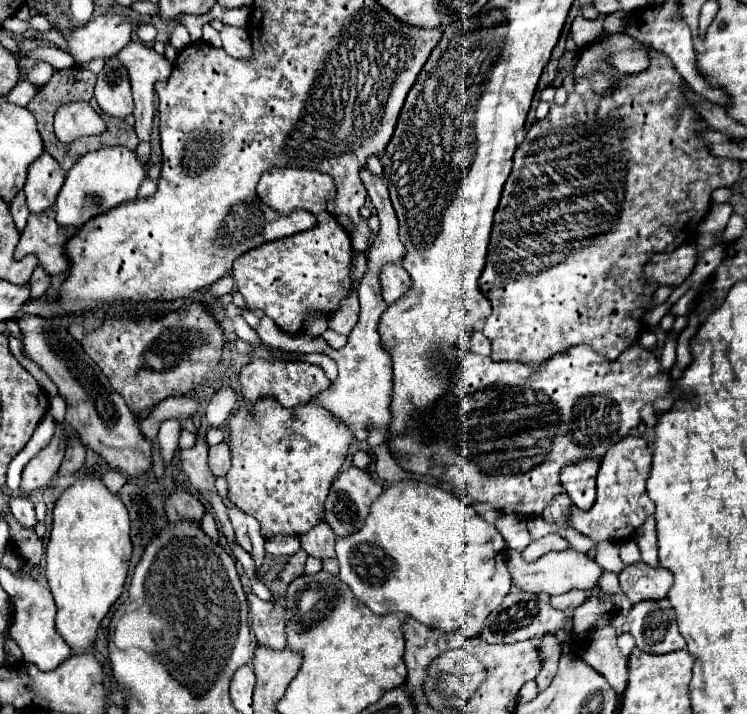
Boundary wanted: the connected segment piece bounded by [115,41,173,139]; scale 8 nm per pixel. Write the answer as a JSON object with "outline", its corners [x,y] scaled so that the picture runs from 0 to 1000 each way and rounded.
{"outline":[[[175,57],[154,80],[165,88],[175,111],[181,141],[181,183],[186,195],[199,195],[205,172],[205,119],[224,111],[232,91],[226,91],[218,77],[207,74],[186,57]]]}

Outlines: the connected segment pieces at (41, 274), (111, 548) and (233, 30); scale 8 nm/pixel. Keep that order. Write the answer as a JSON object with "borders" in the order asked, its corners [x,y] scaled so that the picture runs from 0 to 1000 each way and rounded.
{"borders":[[[[47,377],[44,388],[39,394],[39,399],[41,399],[41,416],[55,416],[63,408],[66,394],[68,394],[68,388],[63,388],[60,377]]],[[[130,662],[103,671],[71,710],[60,805],[76,845],[76,884],[98,912],[124,903],[135,867],[165,831],[175,783],[173,741],[175,727],[167,704],[141,682]]],[[[299,35],[296,41],[296,57],[299,69],[317,83],[325,83],[336,77],[336,55],[325,38],[312,38],[312,35]]]]}

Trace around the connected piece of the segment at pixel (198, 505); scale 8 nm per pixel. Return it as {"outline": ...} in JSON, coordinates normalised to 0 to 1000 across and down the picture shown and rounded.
{"outline":[[[237,682],[226,699],[221,702],[221,716],[229,732],[240,732],[245,727],[258,727],[258,730],[269,730],[274,710],[272,704],[258,696],[253,688],[248,688],[245,682]]]}

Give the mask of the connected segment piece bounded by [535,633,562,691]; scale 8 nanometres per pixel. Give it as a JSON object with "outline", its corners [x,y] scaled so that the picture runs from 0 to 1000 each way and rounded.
{"outline":[[[734,887],[726,894],[722,915],[724,915],[724,920],[727,920],[727,937],[722,940],[722,945],[719,945],[719,951],[716,951],[724,968],[727,968],[727,965],[735,959],[735,954],[743,948],[743,940],[747,938],[748,924],[752,917],[752,909],[750,910],[750,908],[746,892],[739,887]]]}

